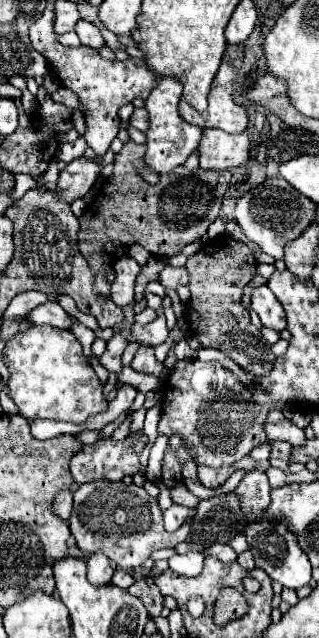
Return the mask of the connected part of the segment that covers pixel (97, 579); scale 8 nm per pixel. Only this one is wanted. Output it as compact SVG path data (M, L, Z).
M93 554L89 560L87 560L87 578L93 586L101 588L101 586L107 586L111 584L111 576L113 576L113 566L109 562L109 558L105 558L103 554Z

